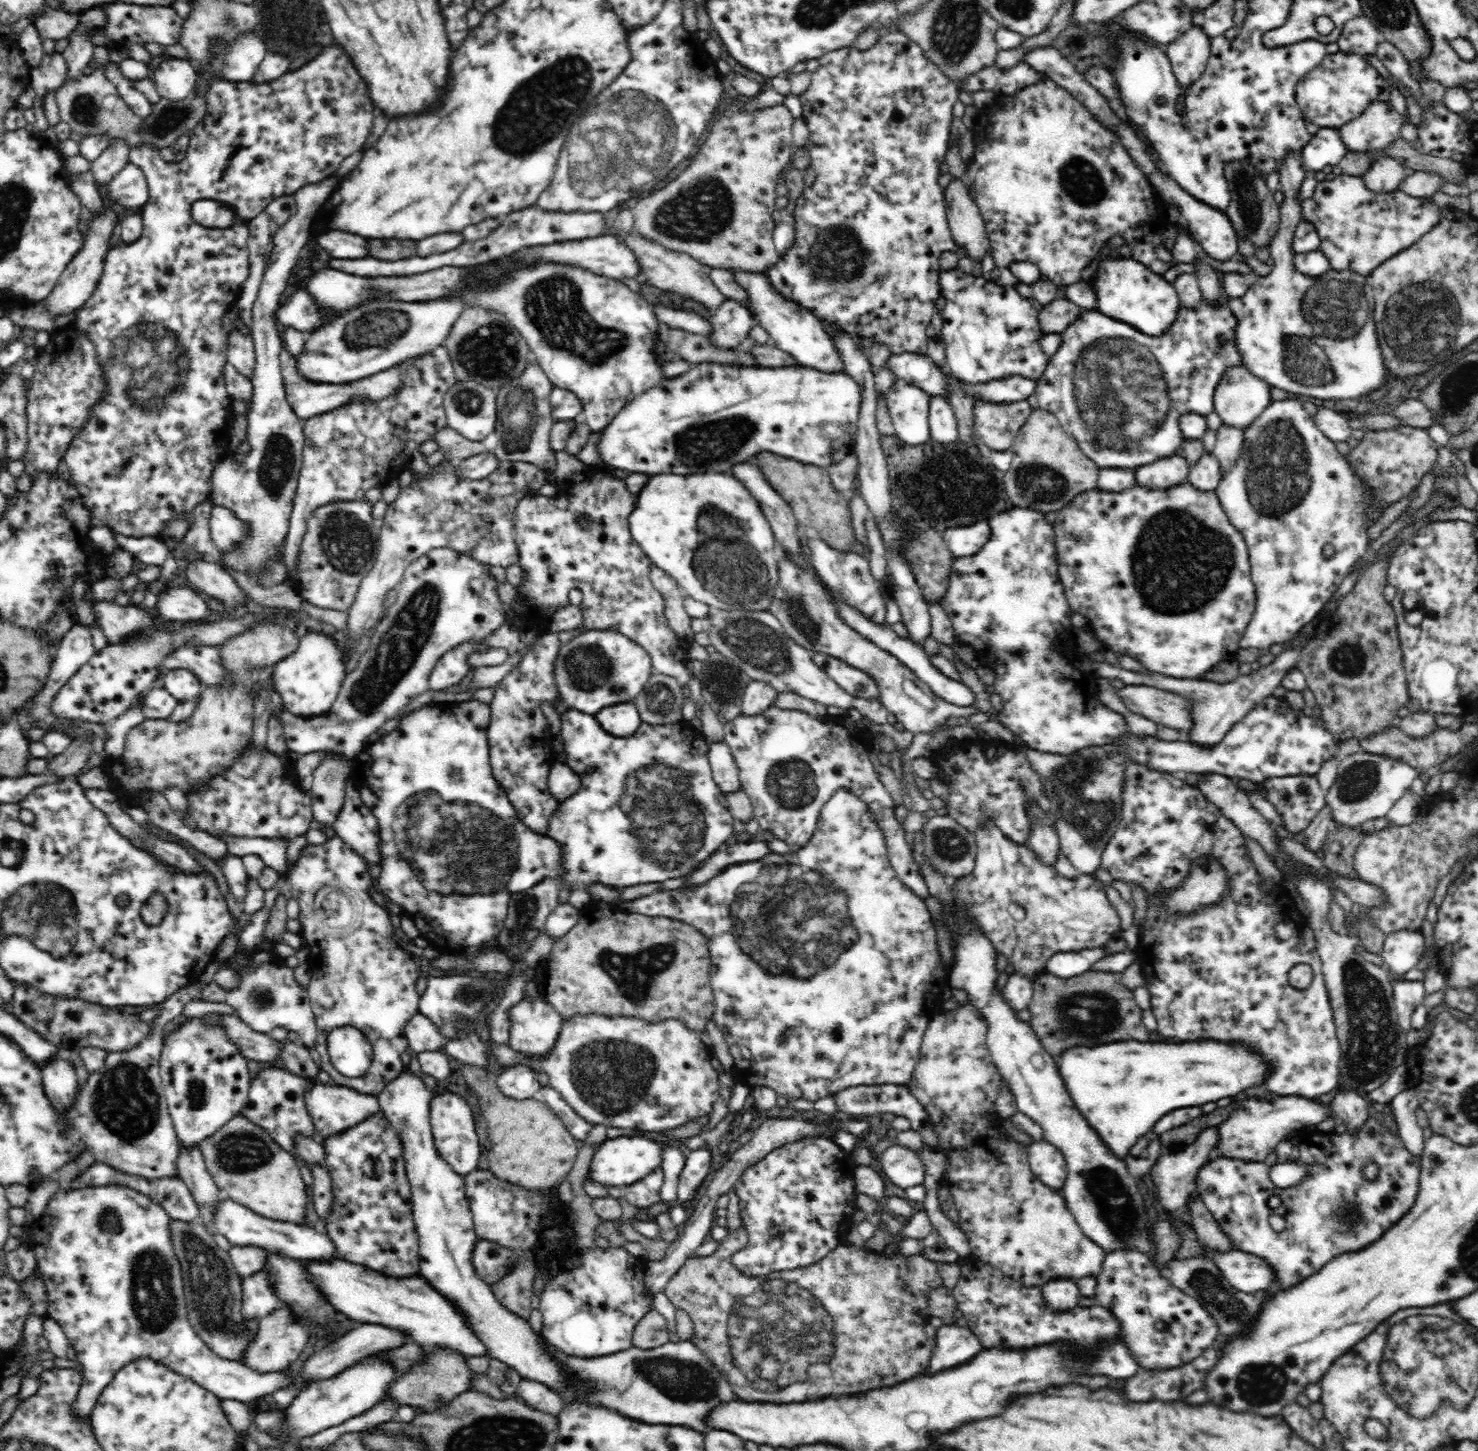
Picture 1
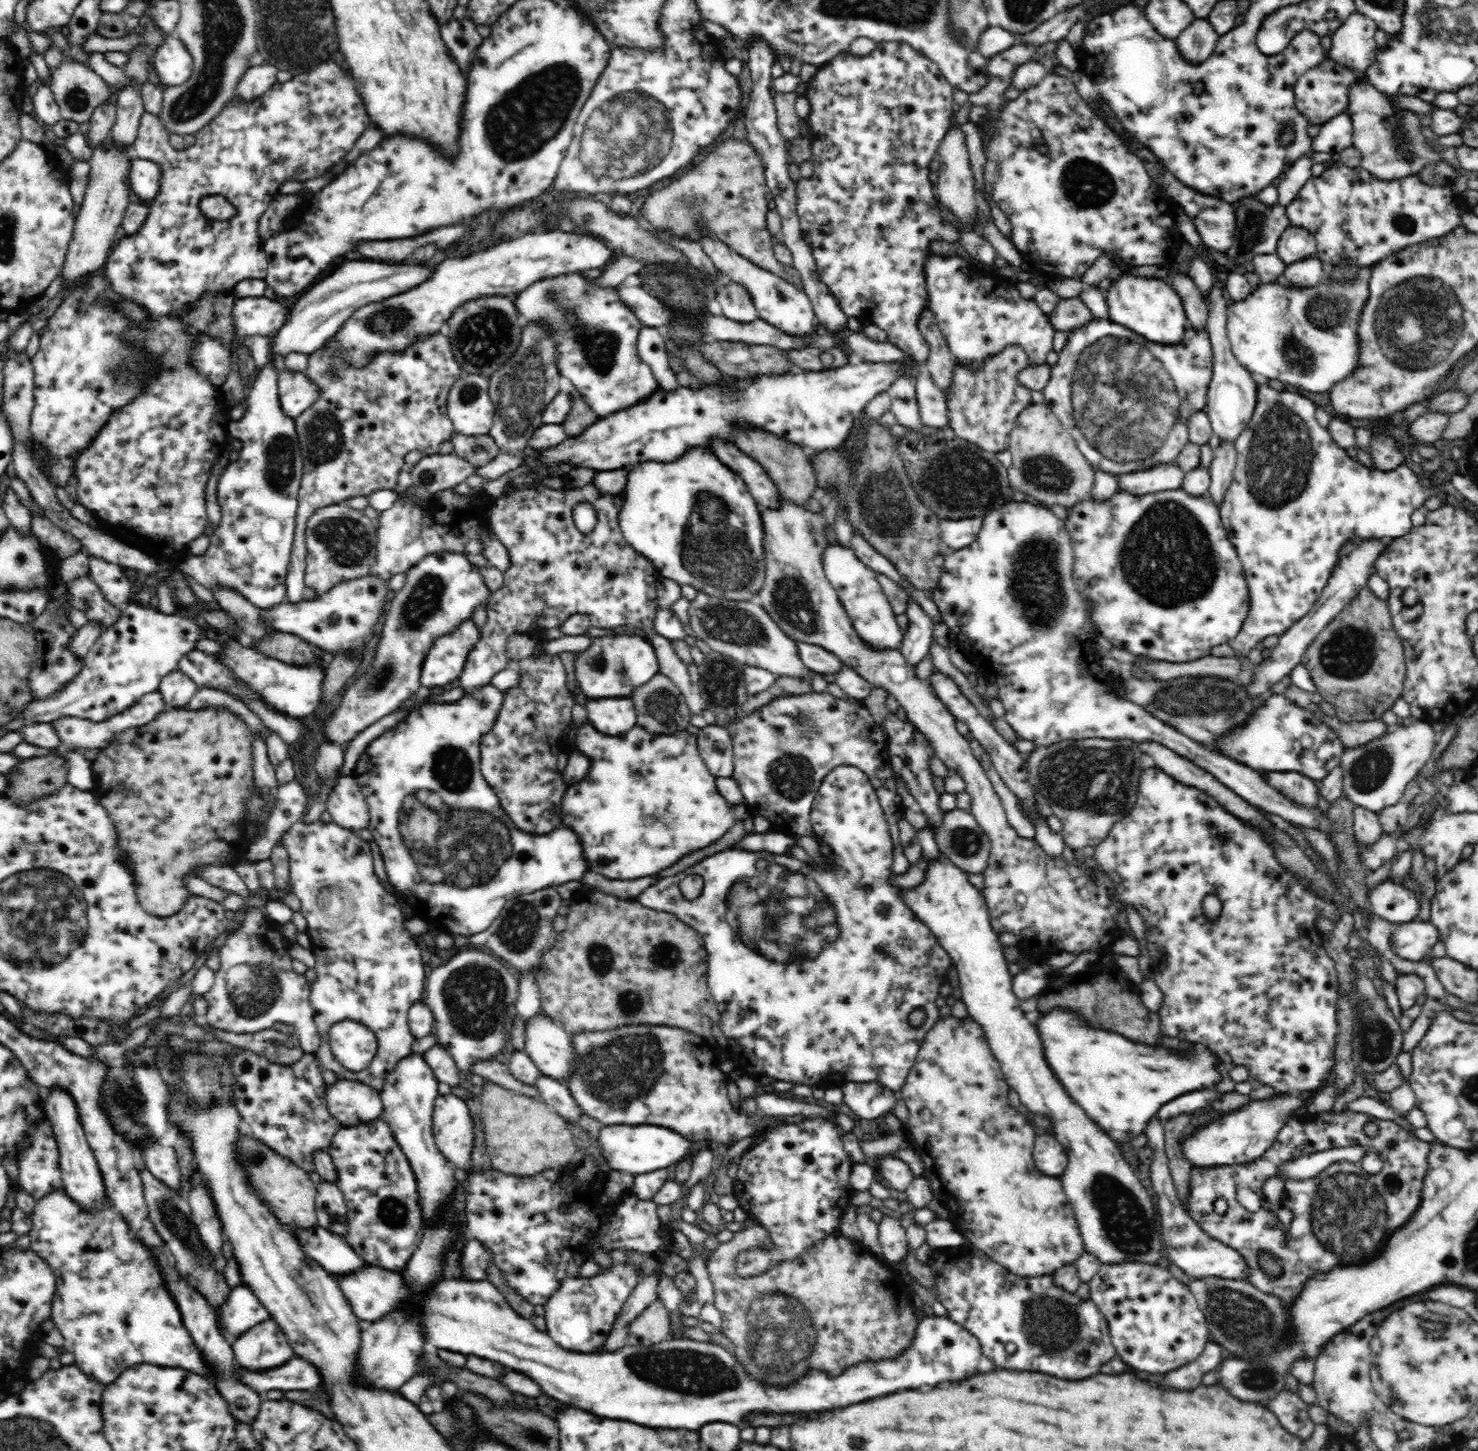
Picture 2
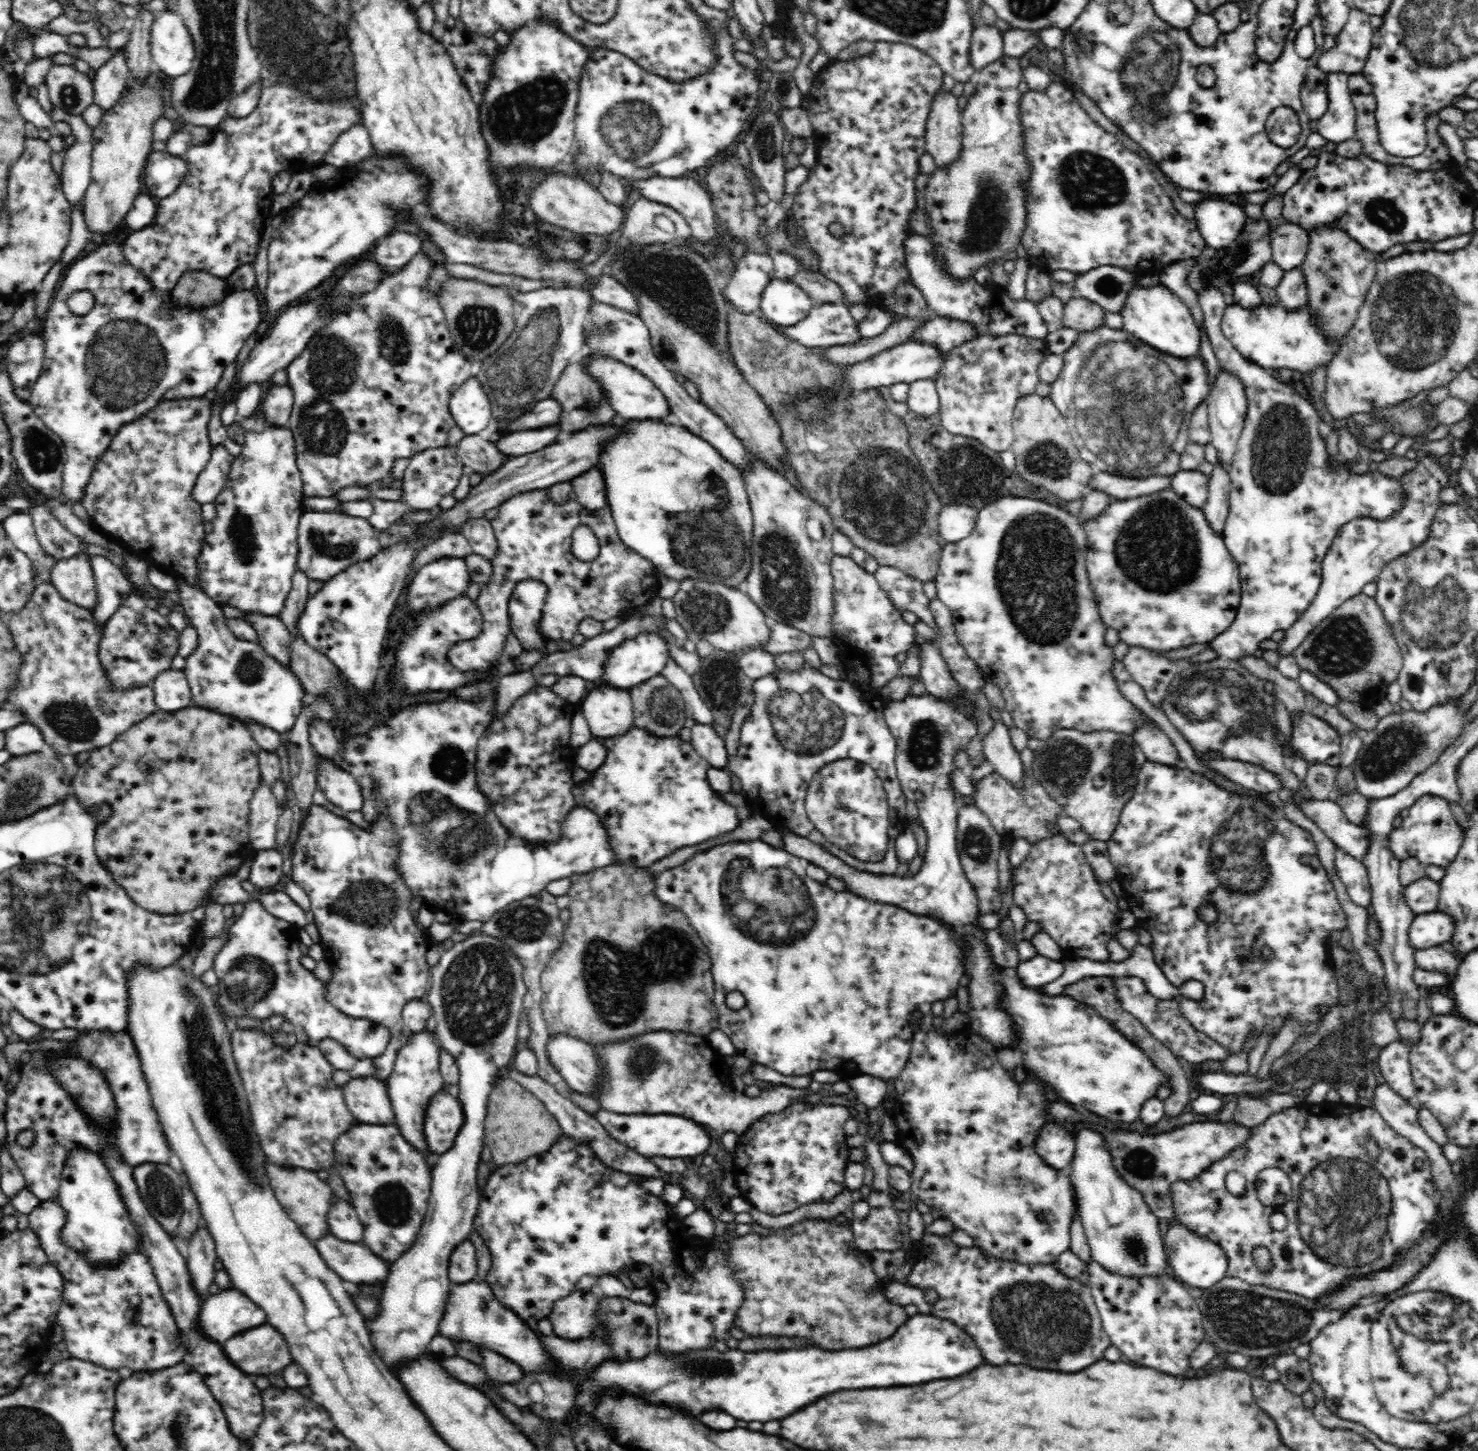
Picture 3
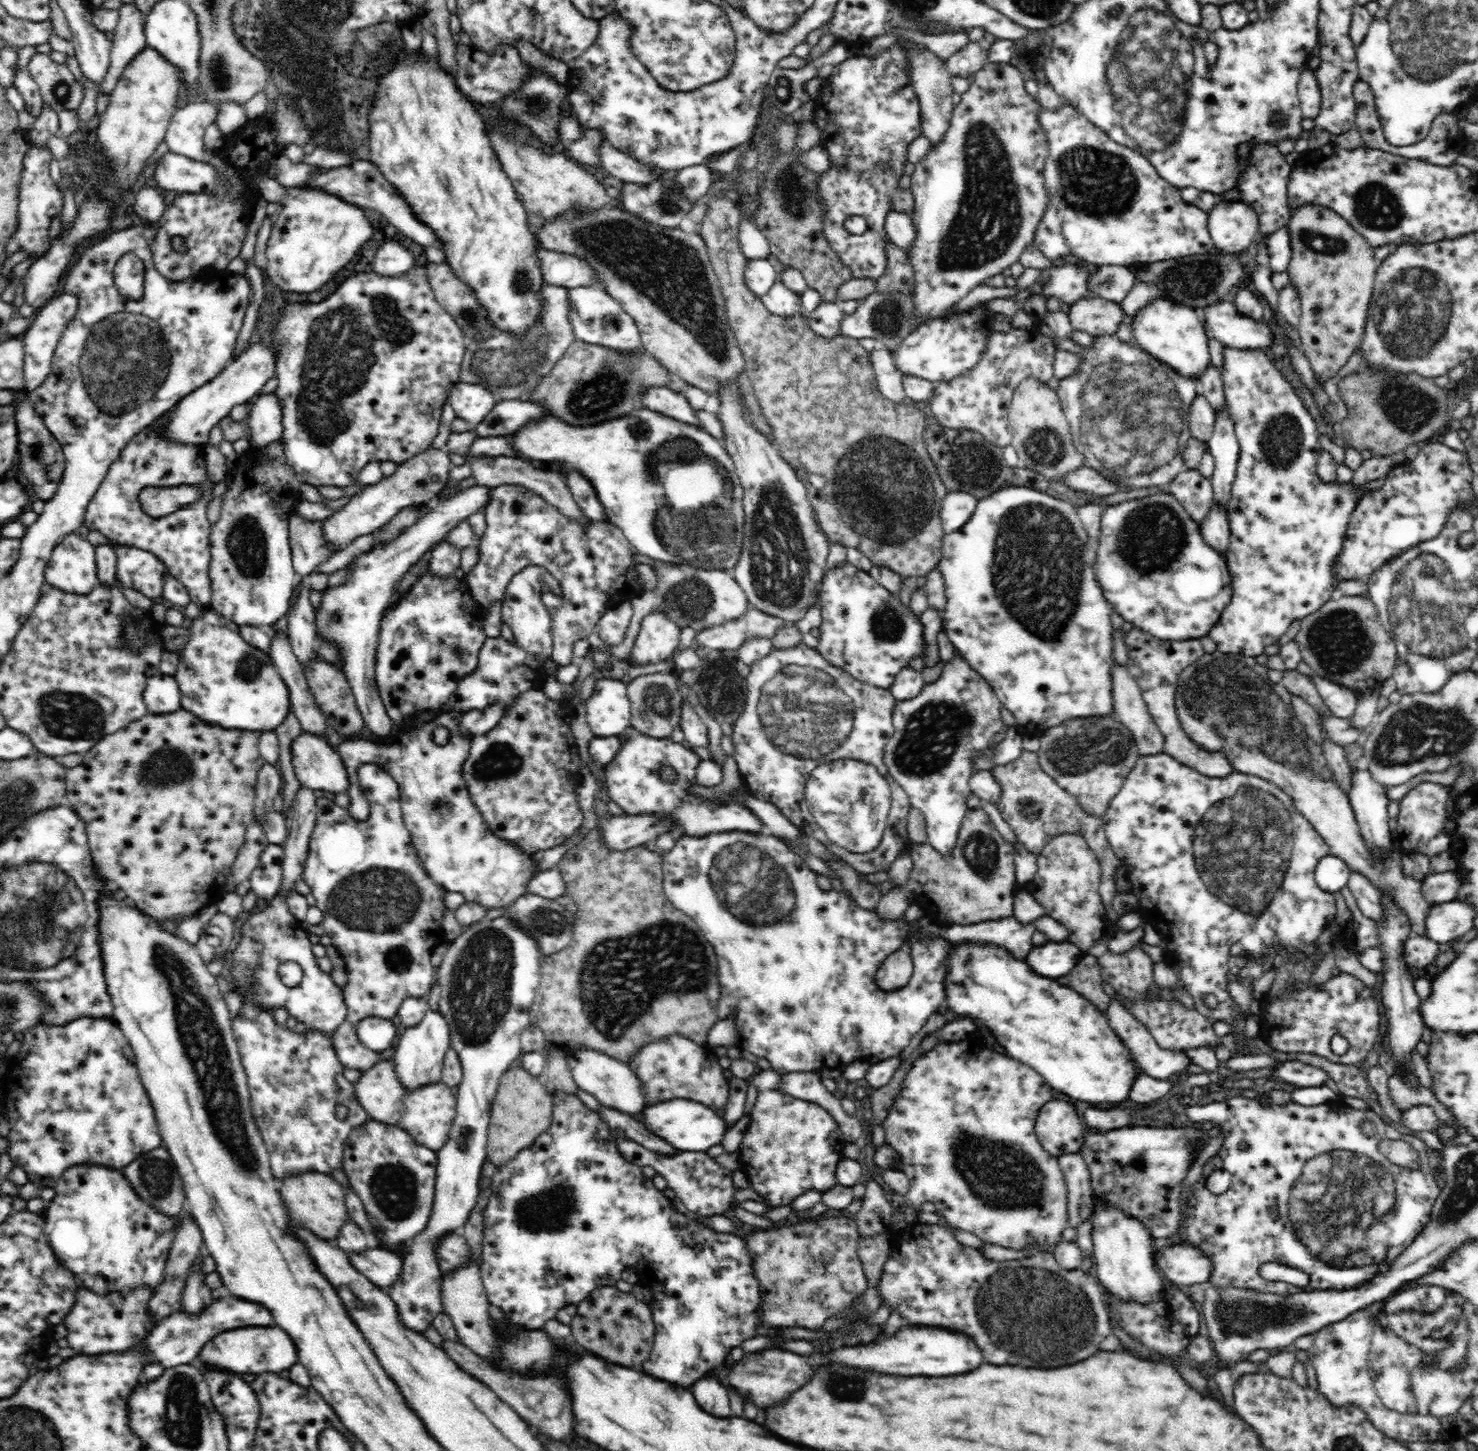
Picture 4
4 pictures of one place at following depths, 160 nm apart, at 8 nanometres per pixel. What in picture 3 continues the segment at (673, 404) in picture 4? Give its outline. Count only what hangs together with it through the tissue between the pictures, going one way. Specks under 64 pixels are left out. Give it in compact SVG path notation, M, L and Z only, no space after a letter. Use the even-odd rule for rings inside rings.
M587 351L586 356L588 354L593 356L593 362L588 363L588 371L605 386L605 390L609 394L608 399L615 411L618 412L618 419L644 420L649 417L665 421L671 419L672 413L667 398L644 374L610 356L594 354L590 351Z

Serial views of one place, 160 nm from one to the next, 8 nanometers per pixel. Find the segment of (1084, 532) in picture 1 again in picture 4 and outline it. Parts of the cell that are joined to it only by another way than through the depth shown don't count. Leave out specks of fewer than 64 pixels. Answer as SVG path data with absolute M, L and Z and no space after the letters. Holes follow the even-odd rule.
M1170 492L1154 494L1154 496L1146 496L1146 498L1132 499L1118 504L1118 506L1108 506L1104 508L1104 514L1101 516L1101 527L1098 538L1097 557L1095 560L1095 573L1099 584L1104 588L1104 594L1111 602L1116 614L1120 614L1126 622L1130 622L1132 626L1146 629L1152 636L1158 640L1184 640L1188 637L1202 638L1209 634L1210 629L1220 618L1221 610L1225 608L1232 598L1232 590L1229 582L1229 572L1227 559L1222 553L1218 553L1212 546L1206 544L1201 535L1201 525L1198 525L1188 511L1184 509L1182 503Z

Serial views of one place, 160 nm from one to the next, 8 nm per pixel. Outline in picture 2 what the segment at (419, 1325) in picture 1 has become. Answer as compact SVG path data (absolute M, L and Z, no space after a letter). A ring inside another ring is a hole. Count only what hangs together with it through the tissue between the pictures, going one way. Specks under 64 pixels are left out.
M369 1265L356 1270L354 1274L333 1274L343 1288L344 1296L351 1302L356 1317L363 1324L380 1320L388 1312L396 1310L400 1302L421 1304L425 1312L427 1343L437 1349L472 1354L478 1358L493 1360L507 1366L516 1372L521 1372L534 1379L543 1392L566 1405L582 1408L581 1411L596 1412L598 1416L608 1416L616 1420L632 1420L650 1428L686 1428L698 1430L708 1422L730 1422L742 1424L744 1416L750 1412L820 1412L820 1408L844 1408L844 1404L856 1404L856 1400L868 1400L868 1396L884 1396L888 1392L918 1388L922 1384L940 1384L946 1380L962 1380L964 1376L972 1376L976 1372L982 1352L978 1340L963 1325L947 1317L920 1316L917 1322L913 1344L896 1360L882 1360L870 1364L858 1364L846 1370L840 1378L828 1378L822 1372L808 1372L796 1386L790 1388L764 1388L746 1374L747 1370L737 1360L735 1354L730 1354L713 1343L696 1342L690 1339L669 1339L651 1347L634 1347L626 1344L616 1352L576 1353L562 1349L545 1332L536 1329L530 1319L520 1317L512 1306L508 1305L504 1294L496 1289L489 1280L458 1281L442 1279L431 1289L430 1293L421 1296L410 1296L410 1291L404 1287L400 1274Z

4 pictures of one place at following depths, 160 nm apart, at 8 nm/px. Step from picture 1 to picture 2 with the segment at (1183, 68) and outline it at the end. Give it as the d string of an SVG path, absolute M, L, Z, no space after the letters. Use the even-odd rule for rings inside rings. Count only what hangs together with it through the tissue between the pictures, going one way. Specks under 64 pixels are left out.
M1195 18L1174 39L1188 61L1200 63L1214 52L1219 34L1207 19Z

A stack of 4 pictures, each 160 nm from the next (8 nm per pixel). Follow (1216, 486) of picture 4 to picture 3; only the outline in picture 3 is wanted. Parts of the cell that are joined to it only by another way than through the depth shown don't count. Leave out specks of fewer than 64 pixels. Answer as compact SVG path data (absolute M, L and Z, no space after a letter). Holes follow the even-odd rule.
M1221 368L1220 372L1216 379L1216 384L1211 390L1211 395L1207 397L1206 401L1209 416L1210 443L1212 443L1212 446L1218 451L1218 464L1222 464L1228 468L1232 466L1232 462L1234 462L1237 444L1242 428L1244 428L1245 414L1248 405L1245 402L1245 392L1240 381L1238 381L1236 377L1226 375L1226 372L1223 372Z

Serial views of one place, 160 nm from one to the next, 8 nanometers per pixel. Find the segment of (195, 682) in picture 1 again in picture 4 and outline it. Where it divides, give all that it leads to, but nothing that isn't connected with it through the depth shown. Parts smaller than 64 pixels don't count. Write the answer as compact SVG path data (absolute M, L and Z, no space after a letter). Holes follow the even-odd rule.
M160 673L150 677L142 697L149 714L162 715L181 709L180 687L172 675Z

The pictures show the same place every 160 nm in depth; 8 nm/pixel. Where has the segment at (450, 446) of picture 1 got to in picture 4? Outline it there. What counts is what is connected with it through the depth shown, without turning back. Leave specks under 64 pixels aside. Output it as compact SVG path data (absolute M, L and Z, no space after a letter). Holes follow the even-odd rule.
M476 456L476 458L468 458L465 460L466 465L470 466L472 475L476 479L476 485L486 486L490 489L500 484L518 484L523 485L528 490L539 494L546 502L555 506L564 516L580 521L586 526L590 521L585 512L576 504L573 494L567 485L566 474L560 476L560 472L553 470L552 472L534 468L532 464L513 458L510 456Z

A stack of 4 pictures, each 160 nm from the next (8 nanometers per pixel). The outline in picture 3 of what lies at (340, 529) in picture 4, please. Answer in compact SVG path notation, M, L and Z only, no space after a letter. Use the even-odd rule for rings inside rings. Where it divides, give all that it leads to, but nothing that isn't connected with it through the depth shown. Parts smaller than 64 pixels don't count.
M430 448L417 453L410 458L410 463L405 470L400 489L405 492L405 497L400 503L414 508L415 510L431 510L438 507L438 503L446 494L451 494L458 486L458 480L462 476L465 468L460 462L455 448Z

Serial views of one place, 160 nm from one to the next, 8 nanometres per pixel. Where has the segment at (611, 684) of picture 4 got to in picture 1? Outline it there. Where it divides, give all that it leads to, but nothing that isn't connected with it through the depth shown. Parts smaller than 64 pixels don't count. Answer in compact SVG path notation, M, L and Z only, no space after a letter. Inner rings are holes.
M634 702L608 705L594 716L606 732L617 737L627 737L643 723Z

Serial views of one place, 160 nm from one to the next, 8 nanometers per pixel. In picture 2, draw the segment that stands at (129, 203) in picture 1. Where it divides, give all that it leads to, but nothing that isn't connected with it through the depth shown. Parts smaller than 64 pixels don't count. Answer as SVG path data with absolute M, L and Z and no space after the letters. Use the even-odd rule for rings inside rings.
M137 158L131 164L130 176L128 176L132 194L137 196L142 203L151 201L158 194L160 177L159 164Z

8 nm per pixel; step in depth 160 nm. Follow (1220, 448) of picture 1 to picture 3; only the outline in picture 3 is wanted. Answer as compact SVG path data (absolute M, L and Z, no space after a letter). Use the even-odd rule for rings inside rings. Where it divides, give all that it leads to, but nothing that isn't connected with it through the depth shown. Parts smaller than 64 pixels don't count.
M1216 463L1213 471L1209 476L1208 494L1206 502L1201 509L1210 523L1210 527L1222 534L1228 513L1229 513L1229 492L1230 492L1230 475L1227 468L1222 464Z

